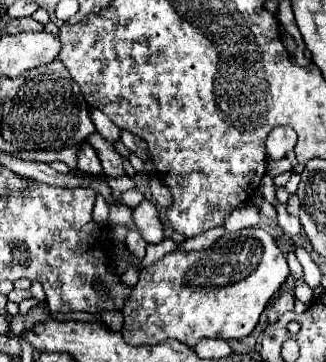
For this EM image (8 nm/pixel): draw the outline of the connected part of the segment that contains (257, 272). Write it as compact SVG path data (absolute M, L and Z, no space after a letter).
M262 228L226 232L218 242L200 252L174 250L140 272L136 288L124 302L122 336L132 346L160 344L164 342L164 338L174 338L188 346L196 346L202 338L222 338L222 340L246 338L258 324L258 318L266 308L268 300L282 286L288 274L290 268L286 264L286 256L276 246L274 238Z

